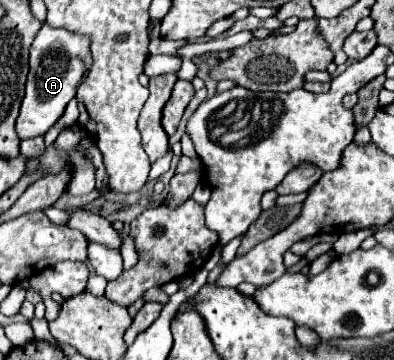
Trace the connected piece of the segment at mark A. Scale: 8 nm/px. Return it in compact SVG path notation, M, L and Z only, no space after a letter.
M44 21L30 47L30 73L26 81L26 95L16 121L20 139L46 135L46 131L62 117L68 101L76 95L88 67L92 67L92 55L88 51L88 39L70 31L48 27Z

